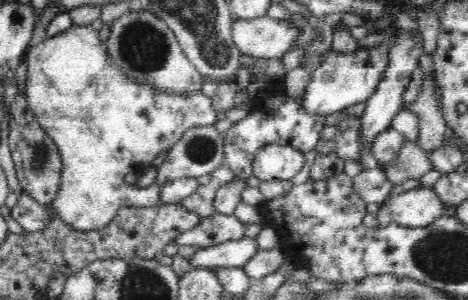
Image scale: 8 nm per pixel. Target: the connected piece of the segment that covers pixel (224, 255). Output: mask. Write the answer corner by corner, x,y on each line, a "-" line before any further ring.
243,236
239,240
197,250
190,258
190,266
192,270
243,267
257,254
257,251
257,239

